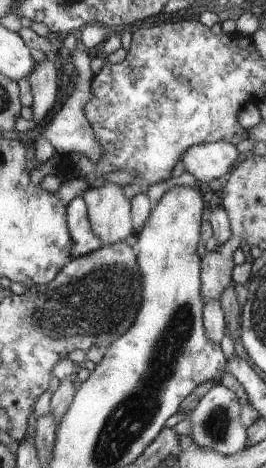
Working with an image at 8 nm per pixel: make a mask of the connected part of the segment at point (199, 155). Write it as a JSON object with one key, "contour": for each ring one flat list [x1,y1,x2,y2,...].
{"contour":[[219,141,192,145,181,157,186,172,194,175,199,183,225,180,243,155,231,142]]}

